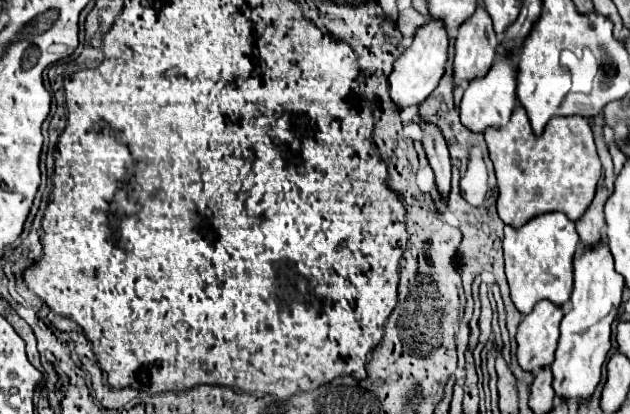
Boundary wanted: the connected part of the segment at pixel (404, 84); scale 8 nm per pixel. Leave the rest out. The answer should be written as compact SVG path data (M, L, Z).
M428 21L418 29L414 43L394 61L392 73L388 77L390 99L398 111L410 105L420 105L438 87L438 81L444 73L446 59L448 59L448 35L446 31L442 31L442 27L438 27L438 23Z

